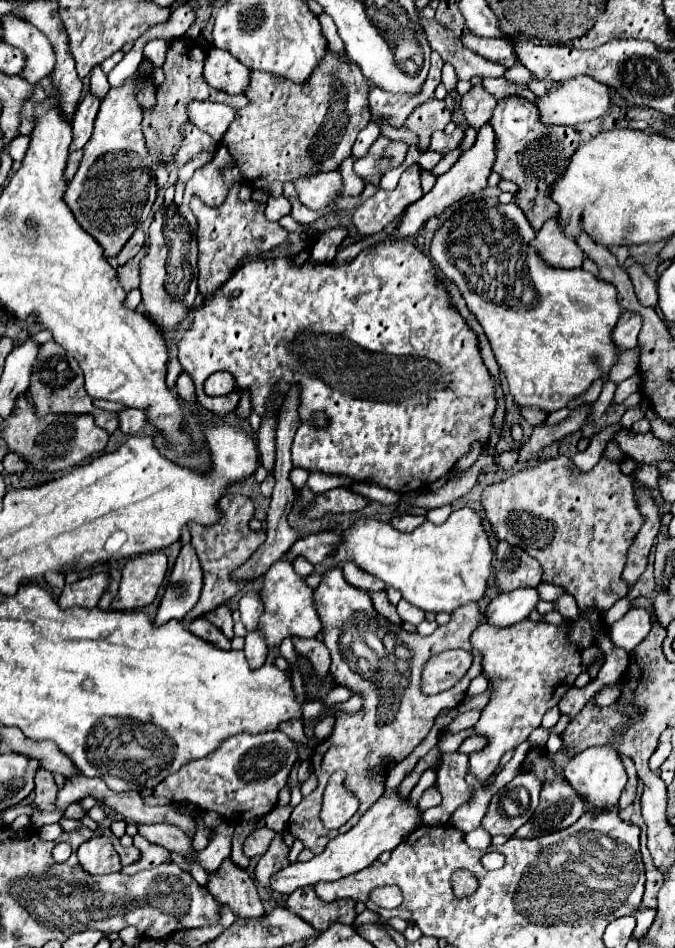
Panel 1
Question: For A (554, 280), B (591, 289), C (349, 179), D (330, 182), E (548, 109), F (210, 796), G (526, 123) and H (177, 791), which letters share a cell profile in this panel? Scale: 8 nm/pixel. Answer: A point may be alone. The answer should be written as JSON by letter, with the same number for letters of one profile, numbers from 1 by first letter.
{"A":1,"B":1,"C":2,"D":3,"E":4,"F":5,"G":6,"H":5}

